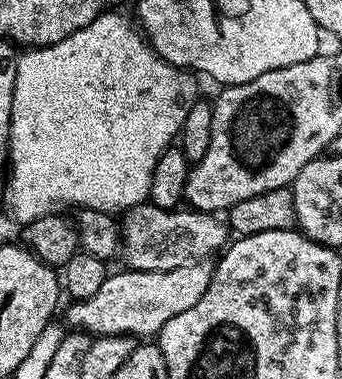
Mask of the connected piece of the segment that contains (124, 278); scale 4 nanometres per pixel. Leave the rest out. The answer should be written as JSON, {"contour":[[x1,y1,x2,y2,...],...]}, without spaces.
{"contour":[[210,260,193,262,184,268,171,270,131,270,122,268,119,274,107,273,104,285,96,296,88,296,71,301,66,310,65,325,78,332,87,334,120,334,139,336,138,334,157,334,180,312,188,312,208,288,214,275,215,263]]}

